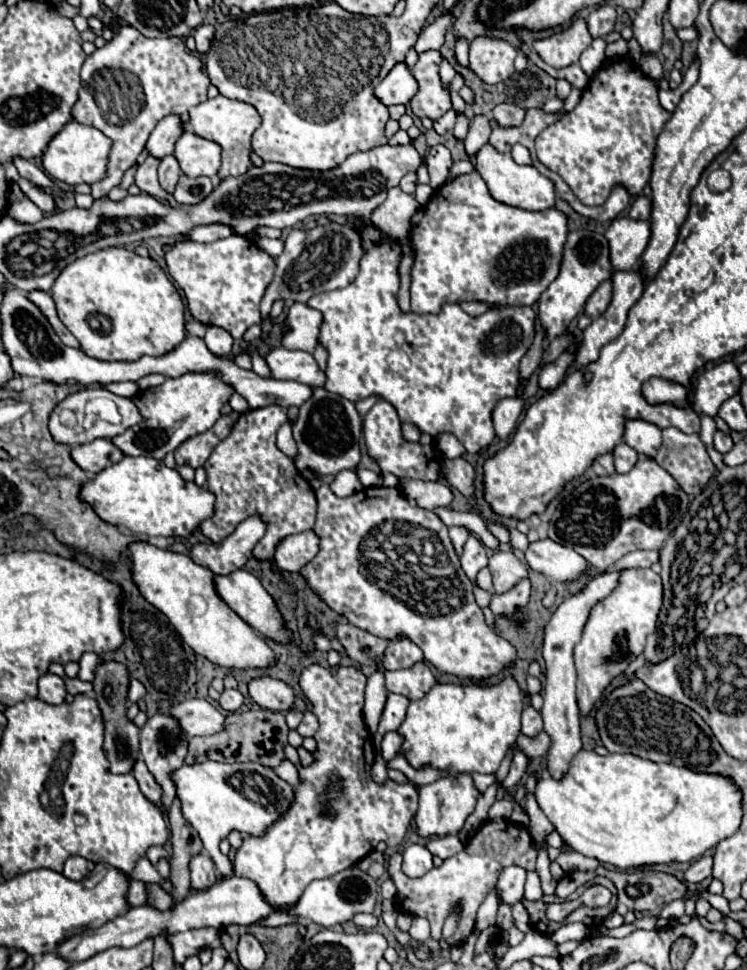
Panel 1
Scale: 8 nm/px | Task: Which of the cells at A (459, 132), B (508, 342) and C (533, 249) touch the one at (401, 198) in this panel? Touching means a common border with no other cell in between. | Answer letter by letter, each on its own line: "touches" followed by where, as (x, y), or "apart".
A: apart
B: touches (384, 236)
C: touches (410, 220)

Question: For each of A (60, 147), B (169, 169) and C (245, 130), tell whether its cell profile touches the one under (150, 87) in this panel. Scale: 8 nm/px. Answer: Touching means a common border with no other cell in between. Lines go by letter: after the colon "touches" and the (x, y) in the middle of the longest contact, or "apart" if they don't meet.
A: touches (109, 151)
B: apart
C: touches (191, 107)

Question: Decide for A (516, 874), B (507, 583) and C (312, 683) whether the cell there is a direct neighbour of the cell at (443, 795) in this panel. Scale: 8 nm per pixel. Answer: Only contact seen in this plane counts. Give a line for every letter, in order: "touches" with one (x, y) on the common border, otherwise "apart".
A: apart
B: apart
C: touches (417, 804)

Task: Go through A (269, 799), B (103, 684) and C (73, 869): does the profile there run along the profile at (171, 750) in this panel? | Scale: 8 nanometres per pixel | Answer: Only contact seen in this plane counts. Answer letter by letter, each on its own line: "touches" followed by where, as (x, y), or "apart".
A: touches (172, 778)
B: touches (138, 743)
C: apart

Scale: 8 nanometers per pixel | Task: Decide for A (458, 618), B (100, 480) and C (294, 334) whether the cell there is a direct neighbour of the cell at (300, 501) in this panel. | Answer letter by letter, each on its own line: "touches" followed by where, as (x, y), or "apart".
A: touches (316, 510)
B: touches (213, 507)
C: apart

